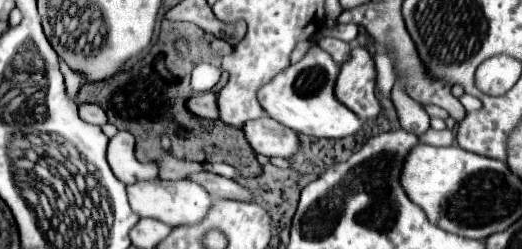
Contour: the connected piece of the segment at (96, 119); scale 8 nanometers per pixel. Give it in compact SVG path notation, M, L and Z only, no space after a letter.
M79 105L79 115L81 115L83 121L95 123L99 127L107 123L107 115L99 105Z

